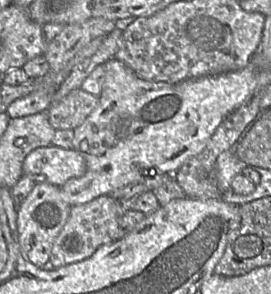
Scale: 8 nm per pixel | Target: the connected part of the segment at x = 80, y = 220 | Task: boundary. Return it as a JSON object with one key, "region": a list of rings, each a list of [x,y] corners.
{"region":[[[109,195],[99,196],[92,201],[71,206],[69,218],[54,241],[49,262],[60,268],[91,257],[101,246],[116,241],[119,227],[117,207]]]}

